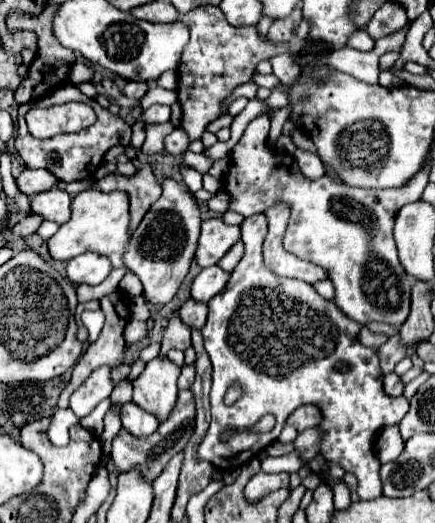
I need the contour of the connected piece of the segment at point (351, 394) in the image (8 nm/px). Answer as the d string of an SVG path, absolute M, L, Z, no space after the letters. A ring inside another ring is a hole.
M253 214L243 220L243 244L245 254L237 268L231 272L231 278L223 292L213 296L209 300L209 316L207 324L201 330L205 340L205 350L213 362L213 388L211 388L211 426L207 436L197 448L197 454L201 460L211 462L219 470L233 470L233 466L241 468L245 462L249 462L253 456L257 456L263 448L267 448L271 442L277 440L287 416L303 406L313 404L323 412L321 430L323 430L323 446L321 456L327 462L339 464L345 472L353 472L359 480L357 494L361 500L373 500L383 494L381 478L379 478L379 460L373 452L373 440L375 434L385 428L399 424L401 418L407 414L410 403L405 396L391 398L383 390L383 372L379 368L379 358L373 348L365 348L357 340L357 332L361 330L361 324L349 320L341 310L335 306L335 302L325 302L311 284L291 278L281 278L273 274L263 264L263 240L267 236L267 220L263 214ZM229 386L241 386L243 394L237 402L227 406L223 402L225 390ZM273 414L277 424L267 434L235 434L229 442L219 442L221 432L227 426L233 428L247 428L253 426L261 416Z

